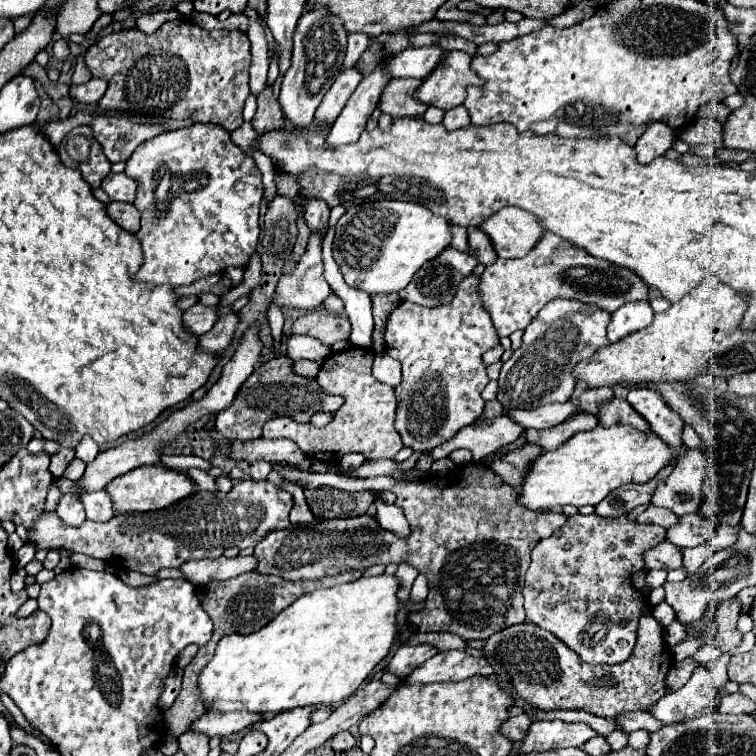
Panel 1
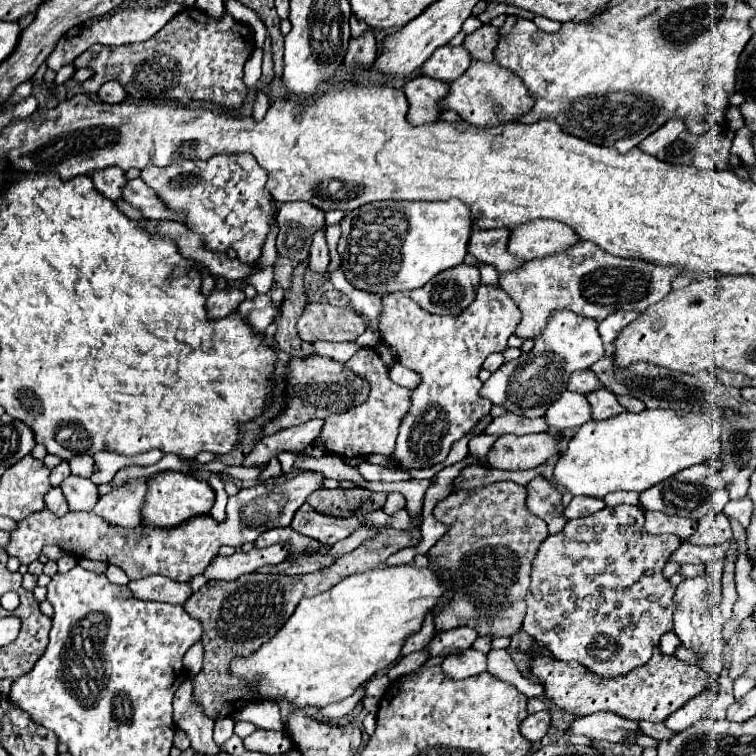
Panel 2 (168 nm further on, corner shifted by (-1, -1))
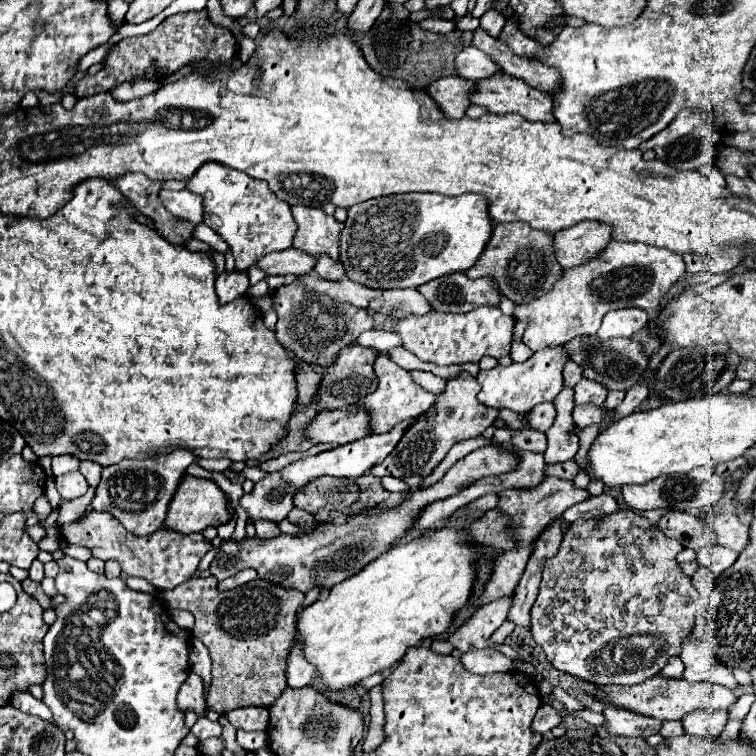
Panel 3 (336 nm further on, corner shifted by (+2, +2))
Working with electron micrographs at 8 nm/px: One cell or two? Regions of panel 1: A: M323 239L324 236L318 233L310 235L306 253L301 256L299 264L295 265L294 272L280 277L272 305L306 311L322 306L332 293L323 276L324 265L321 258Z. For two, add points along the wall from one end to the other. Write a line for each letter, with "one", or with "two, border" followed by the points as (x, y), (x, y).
A: one

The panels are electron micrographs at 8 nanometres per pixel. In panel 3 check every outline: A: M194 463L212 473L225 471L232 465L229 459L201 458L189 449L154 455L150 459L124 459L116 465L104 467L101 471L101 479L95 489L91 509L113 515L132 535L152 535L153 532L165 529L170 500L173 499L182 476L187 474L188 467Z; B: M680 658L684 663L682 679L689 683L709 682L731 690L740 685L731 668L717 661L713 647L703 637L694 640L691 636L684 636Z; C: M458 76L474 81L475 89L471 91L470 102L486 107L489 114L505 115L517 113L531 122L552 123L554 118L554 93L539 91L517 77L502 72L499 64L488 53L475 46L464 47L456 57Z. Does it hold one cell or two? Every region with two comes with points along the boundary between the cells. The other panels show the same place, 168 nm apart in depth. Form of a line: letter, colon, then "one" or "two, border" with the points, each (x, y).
A: one
B: one
C: two, border (501, 72), (498, 71), (488, 78), (477, 79), (474, 82)

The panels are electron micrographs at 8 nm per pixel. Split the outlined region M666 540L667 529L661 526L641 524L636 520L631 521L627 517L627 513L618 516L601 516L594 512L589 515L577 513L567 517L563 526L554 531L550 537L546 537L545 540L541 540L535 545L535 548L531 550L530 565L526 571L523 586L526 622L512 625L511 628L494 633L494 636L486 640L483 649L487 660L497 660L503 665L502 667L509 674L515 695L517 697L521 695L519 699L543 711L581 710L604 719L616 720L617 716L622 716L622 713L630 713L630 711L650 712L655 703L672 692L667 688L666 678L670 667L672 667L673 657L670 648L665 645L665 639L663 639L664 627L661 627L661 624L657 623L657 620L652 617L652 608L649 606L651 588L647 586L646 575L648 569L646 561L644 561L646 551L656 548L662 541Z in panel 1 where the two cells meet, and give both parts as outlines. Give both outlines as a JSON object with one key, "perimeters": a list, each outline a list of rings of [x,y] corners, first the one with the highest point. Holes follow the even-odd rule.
{"perimeters":[[[[594,512],[567,517],[565,524],[531,550],[526,571],[523,598],[526,622],[555,635],[575,651],[584,663],[622,664],[634,652],[638,642],[638,623],[649,605],[651,588],[647,586],[646,551],[667,540],[667,529],[631,521],[626,514],[601,516]]],[[[651,606],[644,608],[638,623],[638,642],[634,652],[622,664],[584,663],[579,655],[559,641],[555,635],[524,622],[494,633],[483,649],[487,660],[497,660],[510,677],[515,695],[543,711],[581,710],[604,719],[616,720],[630,711],[650,712],[662,697],[671,693],[666,678],[673,664],[666,646],[664,627],[652,617]]]]}

